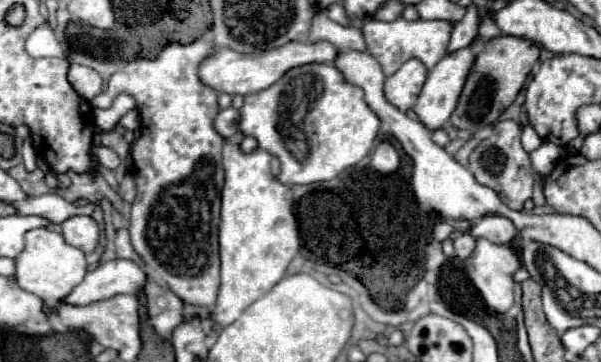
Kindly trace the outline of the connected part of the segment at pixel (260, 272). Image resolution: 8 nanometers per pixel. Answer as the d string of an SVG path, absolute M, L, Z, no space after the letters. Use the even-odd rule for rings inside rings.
M224 142L224 172L226 182L222 188L220 211L220 294L216 308L212 312L212 320L222 326L232 324L250 304L260 300L276 282L282 280L288 264L300 250L300 234L296 226L296 218L292 212L292 190L278 180L272 178L270 172L272 156L266 150L256 148L254 152L242 152L240 146L232 142Z

